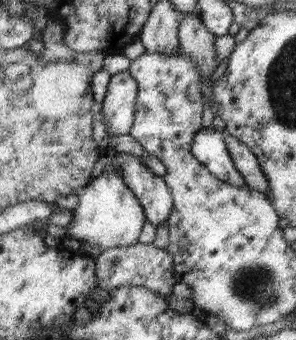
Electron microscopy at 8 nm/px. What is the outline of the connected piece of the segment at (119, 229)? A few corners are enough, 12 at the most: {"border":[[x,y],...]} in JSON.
{"border":[[121,171],[78,190],[66,236],[108,248],[148,224]]}

